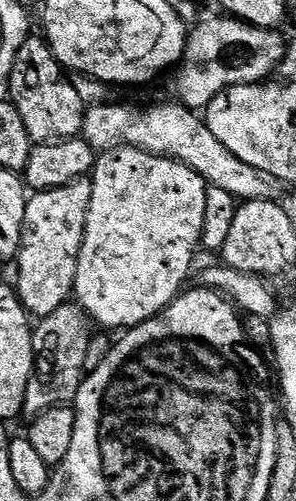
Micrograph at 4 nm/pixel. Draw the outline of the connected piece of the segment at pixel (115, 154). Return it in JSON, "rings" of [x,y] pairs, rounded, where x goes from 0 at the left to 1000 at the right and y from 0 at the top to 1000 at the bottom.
{"rings":[[[385,293],[372,301],[341,303],[321,315],[311,343],[311,401],[297,409],[297,441],[264,515],[247,595],[257,599],[260,611],[274,613],[328,651],[334,645],[345,653],[412,653],[409,657],[470,653],[476,645],[493,645],[524,629],[537,629],[557,613],[571,613],[601,595],[608,587],[601,571],[639,553],[642,531],[655,525],[655,499],[662,503],[672,499],[682,481],[689,393],[699,371],[696,359],[672,353],[649,337],[635,337],[635,329],[591,317],[561,317],[547,309],[476,301],[456,293]]]}

